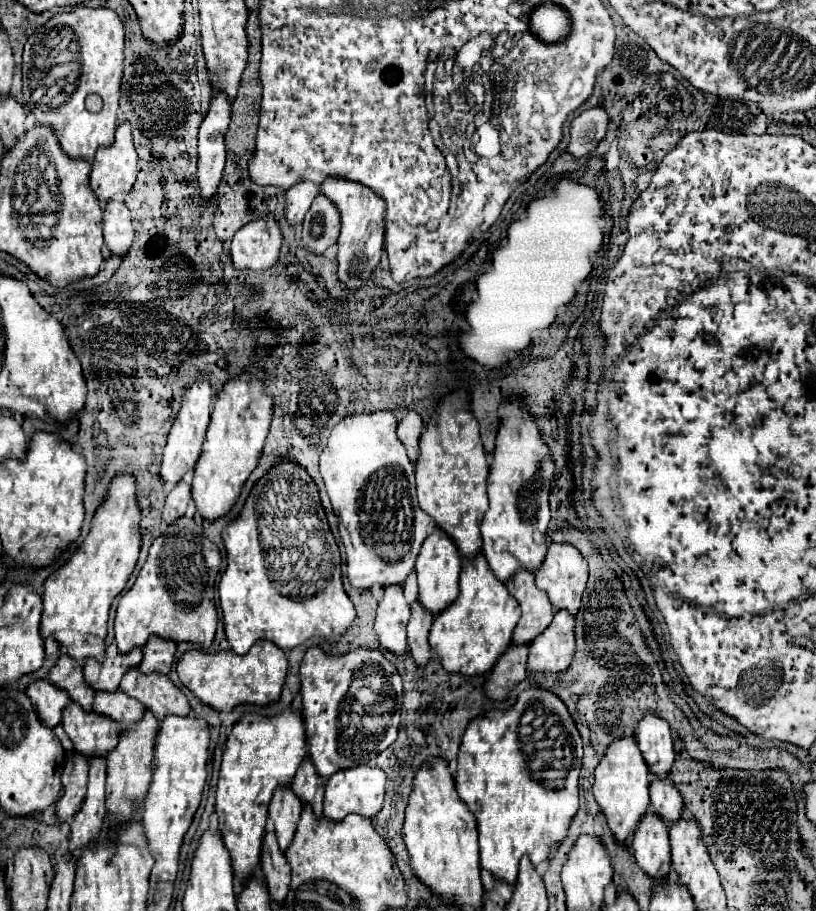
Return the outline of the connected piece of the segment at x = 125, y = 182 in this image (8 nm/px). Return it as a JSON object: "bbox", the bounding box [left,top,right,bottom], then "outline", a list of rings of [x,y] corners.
{"bbox":[91,120,137,202],"outline":[[[125,120],[107,148],[99,148],[91,162],[91,188],[101,202],[121,192],[129,192],[137,176],[137,152],[133,146],[131,126]]]}

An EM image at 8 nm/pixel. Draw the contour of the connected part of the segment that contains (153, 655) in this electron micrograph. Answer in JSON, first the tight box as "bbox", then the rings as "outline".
{"bbox":[139,636,175,674],"outline":[[[151,636],[151,640],[147,640],[147,644],[143,646],[143,660],[139,664],[139,670],[145,674],[151,672],[169,674],[173,660],[175,644],[171,644],[171,640],[159,640],[159,636]]]}

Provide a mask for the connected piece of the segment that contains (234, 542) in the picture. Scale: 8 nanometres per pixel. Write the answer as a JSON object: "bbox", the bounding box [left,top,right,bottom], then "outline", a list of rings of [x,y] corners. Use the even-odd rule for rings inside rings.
{"bbox":[219,456,355,654],"outline":[[[281,456],[277,464],[255,482],[243,510],[223,528],[221,538],[227,548],[227,570],[219,582],[219,604],[233,652],[245,654],[259,638],[267,638],[283,650],[291,650],[311,636],[337,642],[353,622],[355,606],[341,582],[341,556],[321,506],[319,488],[309,472],[295,464],[291,456]]]}

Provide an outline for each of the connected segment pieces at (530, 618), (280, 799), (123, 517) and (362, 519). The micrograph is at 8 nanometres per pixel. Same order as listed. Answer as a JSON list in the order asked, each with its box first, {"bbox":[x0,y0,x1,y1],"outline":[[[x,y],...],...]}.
[{"bbox":[505,572,553,642],"outline":[[[515,572],[515,576],[511,576],[505,586],[523,610],[513,632],[513,642],[531,642],[553,620],[551,602],[547,600],[547,594],[535,586],[535,576],[531,572]]]},{"bbox":[269,786,303,850],"outline":[[[279,786],[273,792],[269,804],[269,818],[273,822],[273,830],[277,834],[281,850],[287,850],[287,846],[291,844],[301,810],[303,810],[303,802],[295,796],[291,786]]]},{"bbox":[43,474,141,662],"outline":[[[119,474],[107,486],[107,496],[95,510],[87,538],[77,546],[69,560],[49,574],[43,592],[43,638],[55,634],[55,640],[67,648],[67,654],[83,662],[87,656],[103,660],[107,616],[111,602],[125,588],[141,550],[141,506],[137,502],[137,480],[131,474]]]},{"bbox":[319,410,431,588],"outline":[[[389,410],[371,414],[349,414],[331,430],[329,442],[319,458],[321,476],[333,512],[339,518],[339,532],[347,546],[347,578],[355,588],[371,588],[375,584],[403,584],[431,528],[431,516],[427,516],[427,512],[423,512],[415,500],[413,464],[407,458],[407,452],[399,442],[395,428],[397,418]]]}]

